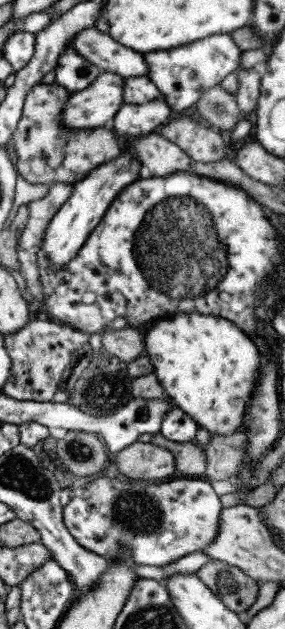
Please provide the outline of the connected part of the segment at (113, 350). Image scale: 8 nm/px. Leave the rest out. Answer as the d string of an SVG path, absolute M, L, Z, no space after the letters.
M131 327L122 330L104 330L101 334L101 343L102 350L127 364L145 353L144 334Z

